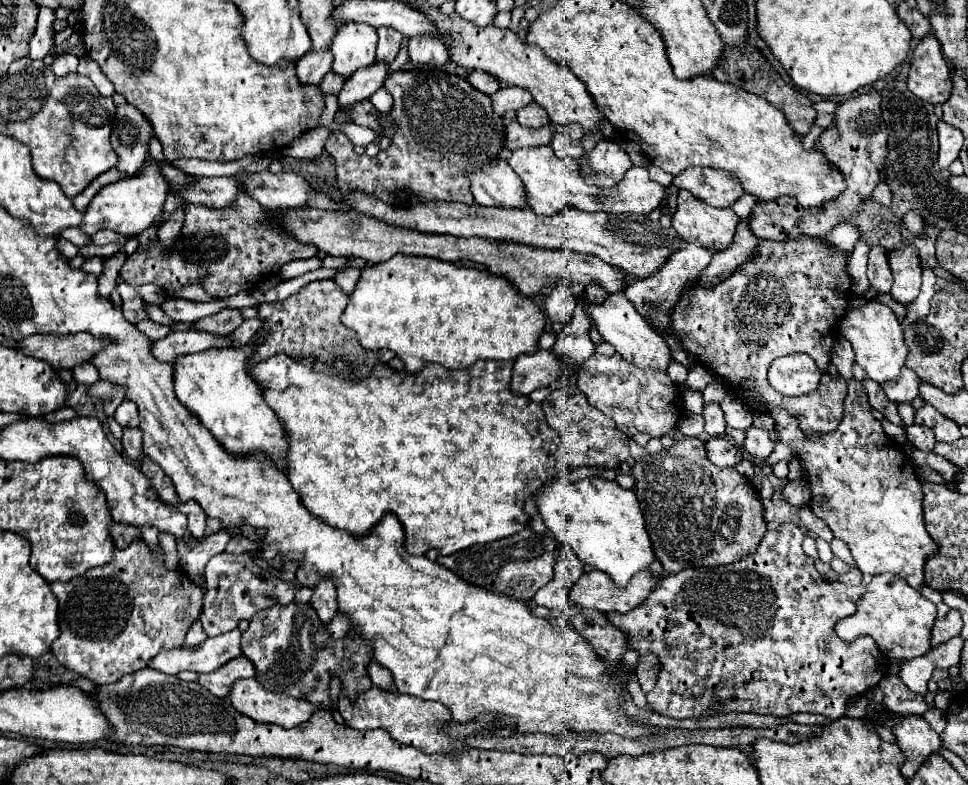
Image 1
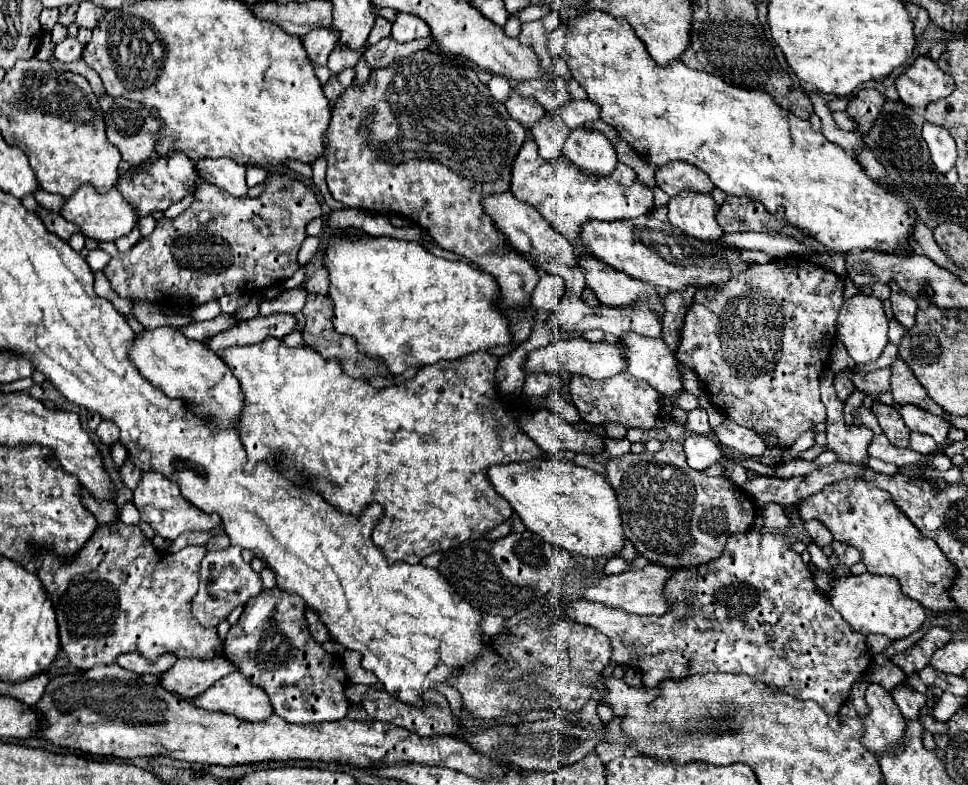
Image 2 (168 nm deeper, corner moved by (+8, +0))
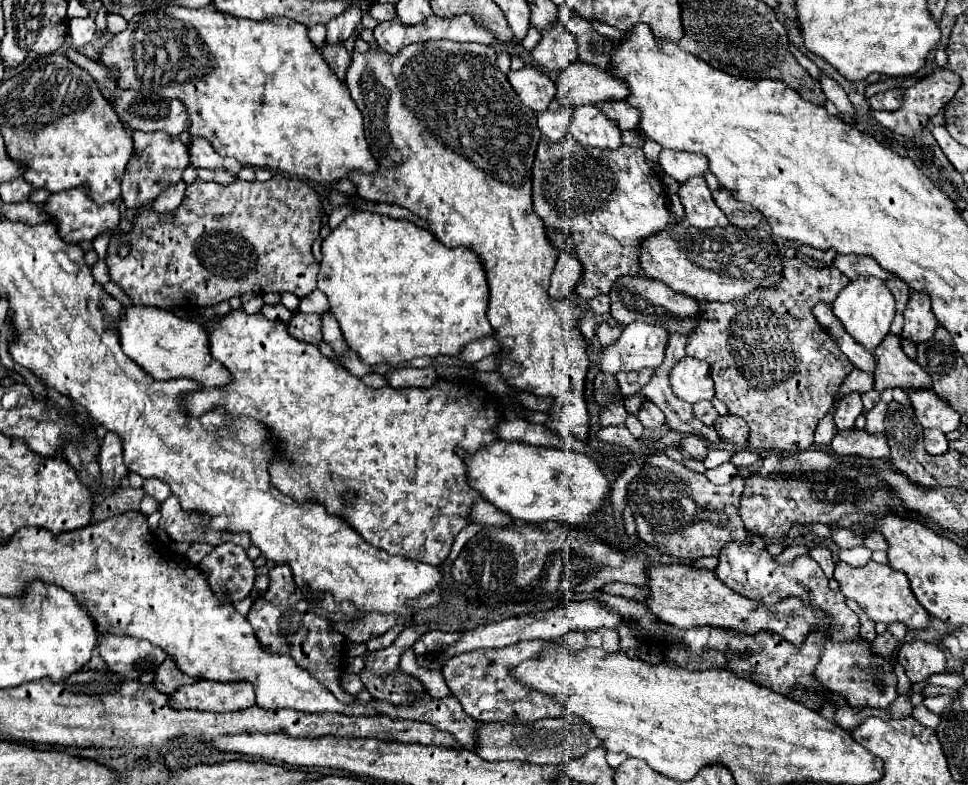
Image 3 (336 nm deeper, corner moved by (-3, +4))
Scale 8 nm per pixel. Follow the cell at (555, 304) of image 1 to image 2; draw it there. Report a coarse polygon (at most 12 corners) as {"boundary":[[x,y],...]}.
{"boundary":[[542,274],[530,302],[554,314],[564,296],[564,278]]}

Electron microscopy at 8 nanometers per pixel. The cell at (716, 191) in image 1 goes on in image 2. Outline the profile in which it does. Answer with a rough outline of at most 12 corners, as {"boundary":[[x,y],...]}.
{"boundary":[[684,162],[656,168],[656,184],[668,196],[684,190],[712,194],[704,172]]}

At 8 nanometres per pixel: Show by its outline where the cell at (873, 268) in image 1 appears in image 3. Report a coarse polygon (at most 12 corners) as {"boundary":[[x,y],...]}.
{"boundary":[[899,278],[885,284],[895,296],[897,312],[903,312],[909,300],[909,288]]}

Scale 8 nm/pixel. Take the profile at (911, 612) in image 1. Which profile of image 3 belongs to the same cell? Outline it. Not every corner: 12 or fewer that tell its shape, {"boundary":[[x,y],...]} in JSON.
{"boundary":[[837,562],[833,578],[873,622],[925,628],[903,572]]}

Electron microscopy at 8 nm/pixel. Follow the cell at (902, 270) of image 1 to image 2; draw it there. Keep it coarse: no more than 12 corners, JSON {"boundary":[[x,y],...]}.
{"boundary":[[888,282],[892,310],[904,328],[914,324],[916,300]]}

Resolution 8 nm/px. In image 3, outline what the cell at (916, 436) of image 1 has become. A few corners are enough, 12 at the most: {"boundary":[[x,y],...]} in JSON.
{"boundary":[[925,430],[925,450],[933,456],[947,452],[939,430]]}

